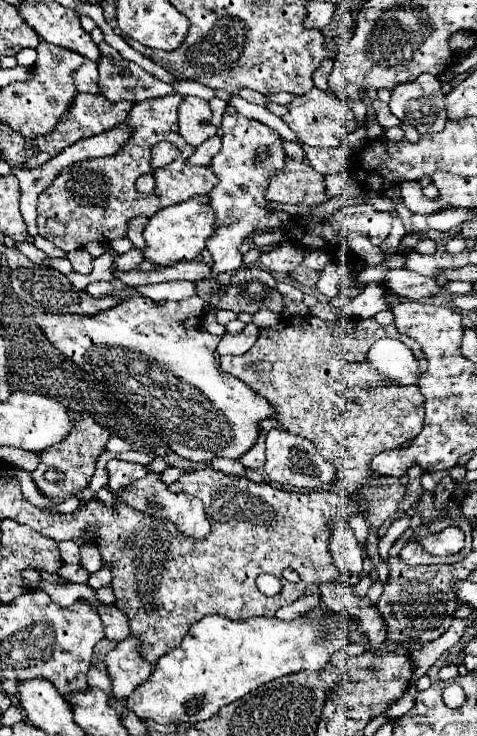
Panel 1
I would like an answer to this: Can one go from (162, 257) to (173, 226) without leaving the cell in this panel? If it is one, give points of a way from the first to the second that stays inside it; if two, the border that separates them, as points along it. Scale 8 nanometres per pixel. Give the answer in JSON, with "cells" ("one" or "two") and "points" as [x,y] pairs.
{"cells":"one","points":[[169,241]]}

